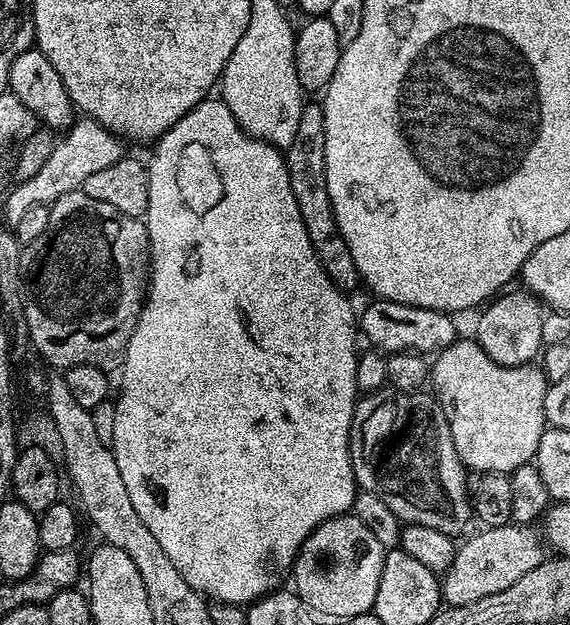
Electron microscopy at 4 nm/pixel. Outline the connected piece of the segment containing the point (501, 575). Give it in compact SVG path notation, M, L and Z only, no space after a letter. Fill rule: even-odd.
M529 525L485 527L465 544L462 542L455 553L455 561L444 571L440 580L442 600L450 607L462 607L483 601L483 597L491 593L503 593L503 589L511 589L519 577L531 573L531 569L535 569L535 565L547 557L542 536L538 532L537 536L533 530Z

